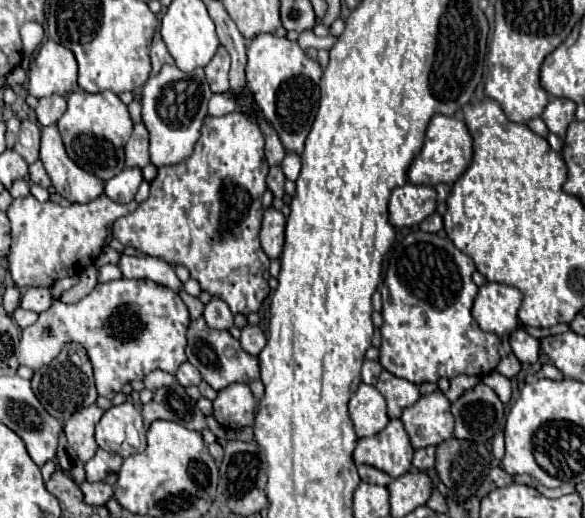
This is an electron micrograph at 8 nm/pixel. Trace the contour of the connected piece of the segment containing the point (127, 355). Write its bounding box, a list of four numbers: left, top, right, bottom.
[19,279,191,399]

